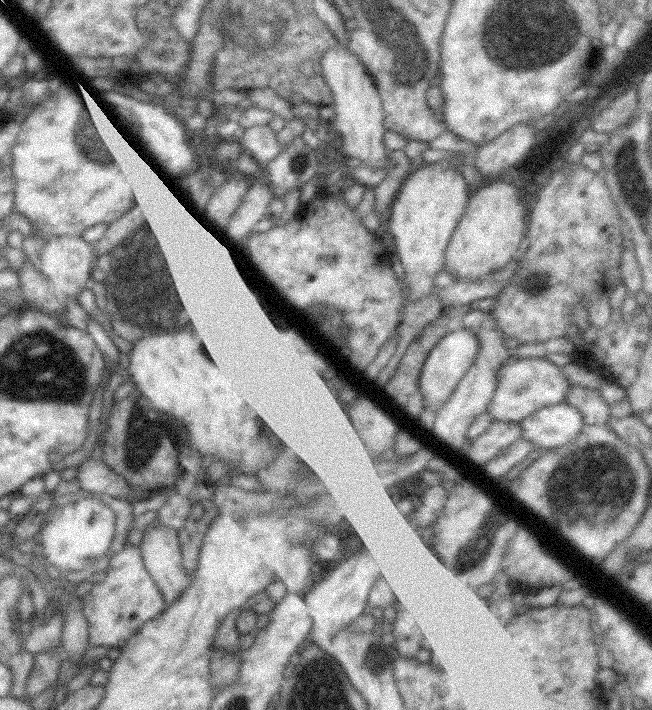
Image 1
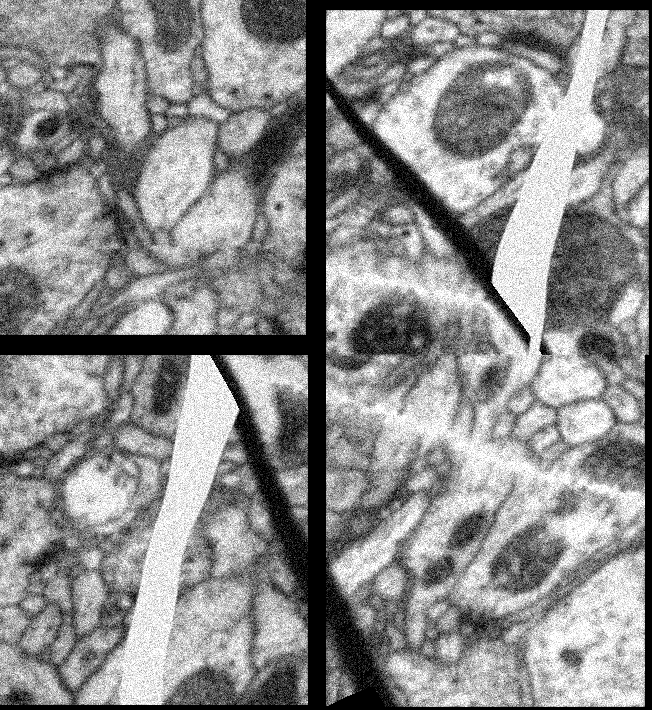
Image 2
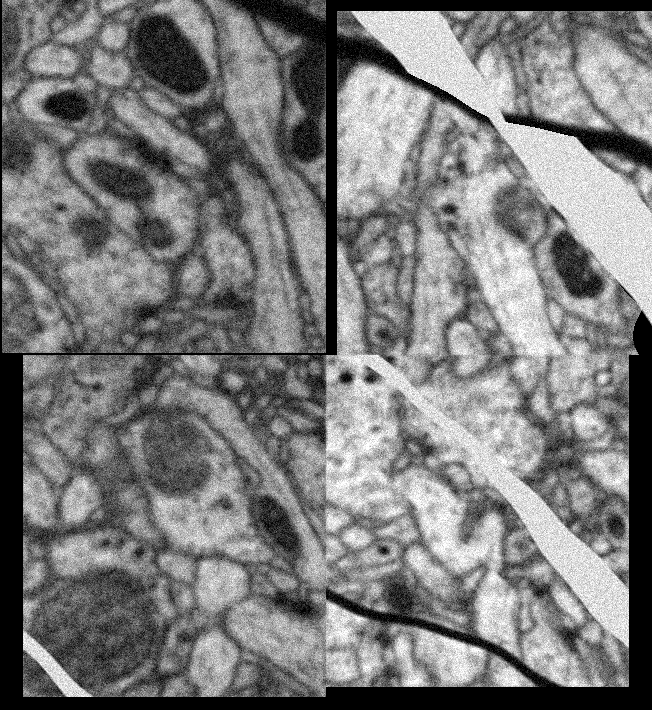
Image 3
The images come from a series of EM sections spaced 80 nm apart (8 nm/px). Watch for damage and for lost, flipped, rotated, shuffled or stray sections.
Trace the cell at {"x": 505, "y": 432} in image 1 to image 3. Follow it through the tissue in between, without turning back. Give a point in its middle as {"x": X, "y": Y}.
{"x": 116, "y": 70}

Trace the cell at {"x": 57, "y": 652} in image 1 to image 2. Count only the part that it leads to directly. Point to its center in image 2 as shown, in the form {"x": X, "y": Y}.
{"x": 42, "y": 632}

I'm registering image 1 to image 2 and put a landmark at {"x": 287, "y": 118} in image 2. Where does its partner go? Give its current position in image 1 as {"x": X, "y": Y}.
{"x": 550, "y": 138}

